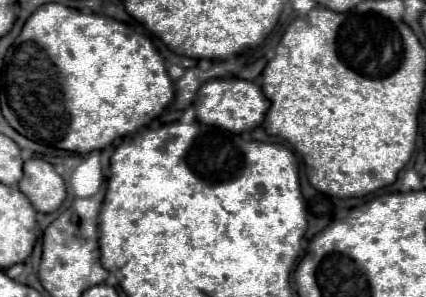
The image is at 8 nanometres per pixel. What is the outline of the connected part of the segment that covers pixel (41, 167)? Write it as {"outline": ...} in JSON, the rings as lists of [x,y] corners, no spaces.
{"outline":[[[31,158],[25,162],[19,190],[31,200],[35,210],[45,214],[55,212],[67,196],[63,178],[55,172],[53,164],[41,158]]]}

